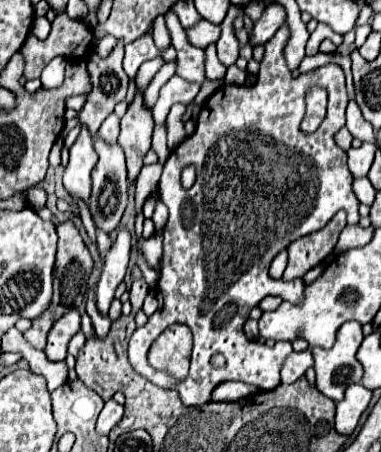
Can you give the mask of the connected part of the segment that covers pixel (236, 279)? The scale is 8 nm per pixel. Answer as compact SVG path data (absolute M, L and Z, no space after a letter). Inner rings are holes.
M286 22L280 27L272 40L266 42L266 52L260 62L258 80L250 86L224 84L218 88L210 100L202 106L196 122L196 132L184 138L176 150L170 152L164 172L158 184L160 200L168 206L170 216L164 228L164 254L160 262L160 278L156 288L158 310L148 318L148 322L130 338L130 364L132 368L148 378L152 384L160 388L174 386L166 372L158 372L148 362L148 348L168 328L170 324L182 322L190 326L194 334L192 348L192 364L188 378L180 384L180 398L186 406L200 406L210 400L210 392L214 386L226 380L240 380L252 384L260 390L270 390L280 384L280 368L284 360L293 352L290 342L278 341L274 346L256 344L248 340L244 334L244 322L250 310L268 294L280 296L282 300L290 300L298 304L304 300L304 280L274 280L268 274L268 266L272 258L284 250L290 242L300 236L312 234L324 228L338 210L348 212L348 226L358 224L360 202L354 194L354 176L348 170L348 154L342 150L334 136L346 124L346 80L344 70L338 64L326 64L312 72L300 74L298 78L286 66L283 47L288 41L289 30ZM312 86L324 86L328 92L328 116L322 126L314 134L306 134L300 128L306 110L306 94ZM186 166L196 168L196 182L192 188L182 186L182 170Z

